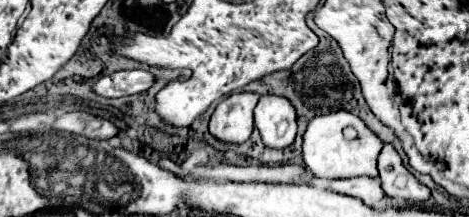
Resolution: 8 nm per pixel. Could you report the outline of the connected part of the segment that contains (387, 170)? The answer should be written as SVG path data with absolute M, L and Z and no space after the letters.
M387 143L379 155L379 179L387 197L403 197L407 201L427 201L431 197L429 187L419 183L403 165L397 151Z

